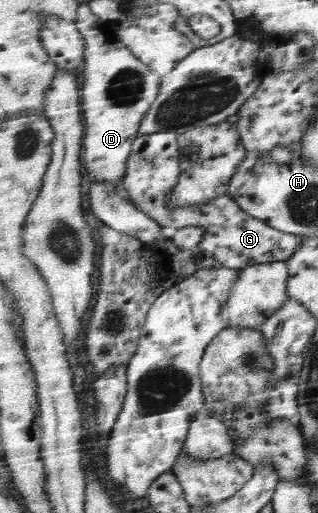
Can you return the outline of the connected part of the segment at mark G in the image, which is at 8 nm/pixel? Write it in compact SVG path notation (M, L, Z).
M173 130L155 132L140 136L134 142L133 152L128 162L127 174L124 180L124 188L128 190L130 198L134 200L137 207L145 211L157 222L160 222L170 232L177 232L177 230L188 226L202 226L205 228L205 231L207 231L205 240L196 249L196 263L197 266L201 266L199 270L217 266L242 270L258 264L271 264L272 262L291 260L296 255L302 240L301 236L283 232L273 225L267 224L267 221L251 216L250 212L245 212L244 208L241 208L241 205L231 195L214 198L202 205L187 205L184 207L170 205L168 196L173 194L175 187L179 184L180 176L181 146L179 146L179 133Z

